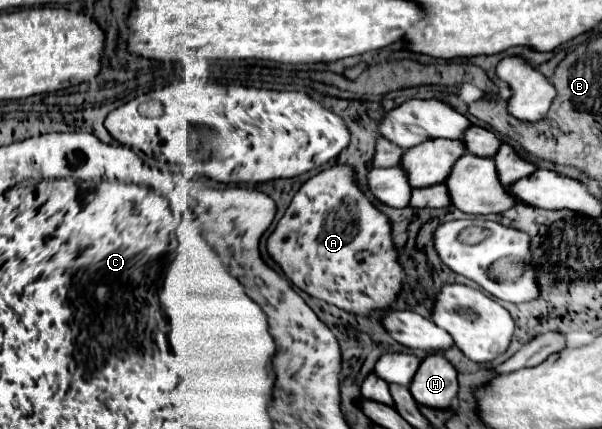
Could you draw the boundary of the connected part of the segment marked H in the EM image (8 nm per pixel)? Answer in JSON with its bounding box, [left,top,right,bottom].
[409,354,457,408]

